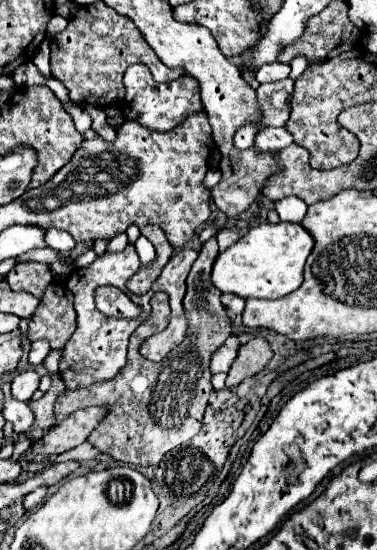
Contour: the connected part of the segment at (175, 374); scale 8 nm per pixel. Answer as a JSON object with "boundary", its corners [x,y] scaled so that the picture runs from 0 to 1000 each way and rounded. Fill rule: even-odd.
{"boundary":[[[557,433],[536,455],[520,476],[509,480],[509,491],[499,498],[499,527],[488,538],[488,567],[499,578],[499,600],[493,615],[477,629],[467,629],[435,655],[398,658],[371,644],[377,622],[430,604],[440,596],[440,582],[451,575],[451,553],[440,531],[414,531],[398,545],[403,571],[387,585],[377,585],[355,607],[350,607],[350,633],[340,636],[340,662],[318,673],[318,680],[302,691],[281,691],[276,698],[249,698],[244,705],[212,705],[212,709],[175,709],[149,727],[149,753],[180,756],[207,738],[292,738],[292,749],[255,778],[233,804],[260,815],[271,825],[297,829],[313,840],[355,844],[355,847],[403,847],[419,844],[440,822],[456,815],[499,804],[515,796],[536,778],[536,756],[552,738],[552,724],[562,716],[562,676],[557,676],[557,651],[562,640],[573,640],[594,618],[615,607],[615,589],[599,571],[599,560],[584,549],[589,531],[573,527],[562,516],[557,495],[578,469],[578,444],[568,433]]]}

